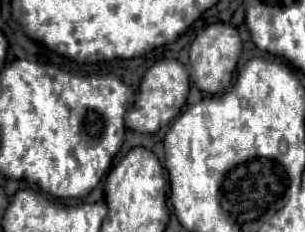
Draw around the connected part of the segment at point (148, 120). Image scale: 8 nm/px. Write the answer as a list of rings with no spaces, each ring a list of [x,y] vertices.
[[[161,59],[149,67],[139,85],[139,95],[129,113],[125,115],[125,125],[139,133],[155,133],[163,125],[169,125],[183,109],[189,93],[189,73],[185,65],[177,59]]]

